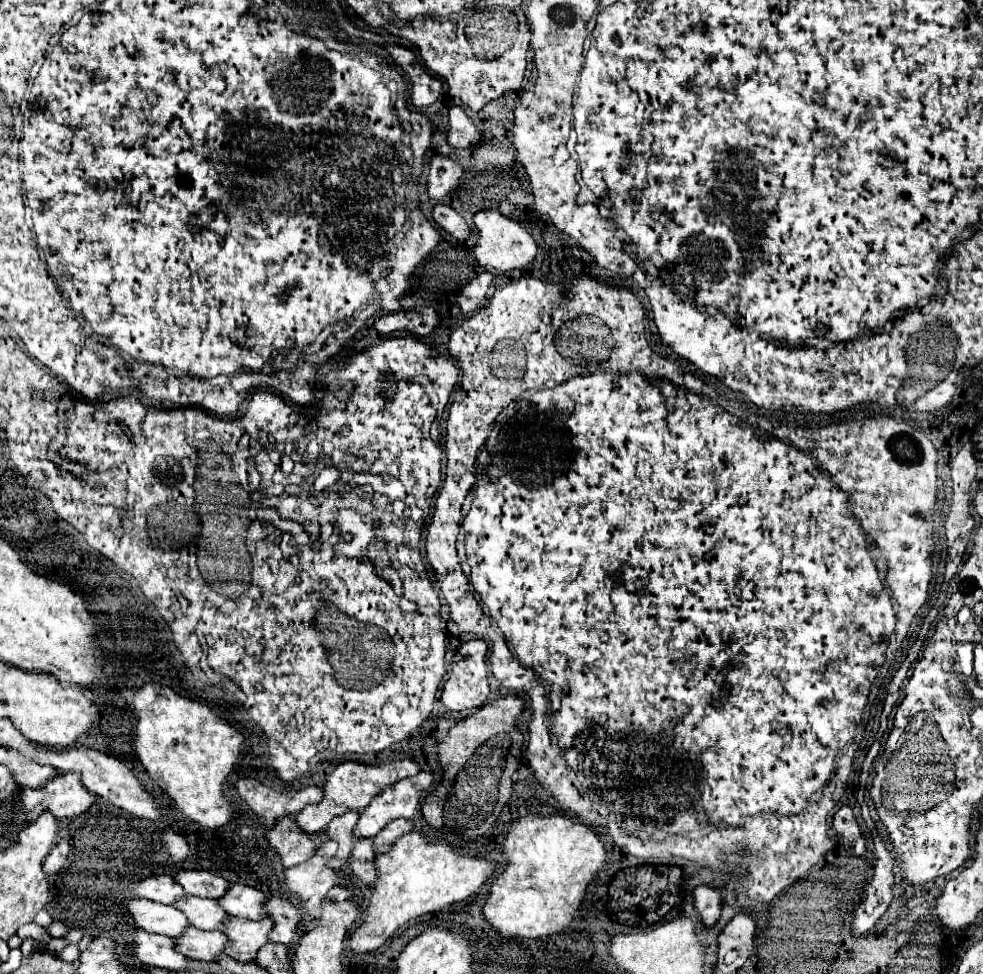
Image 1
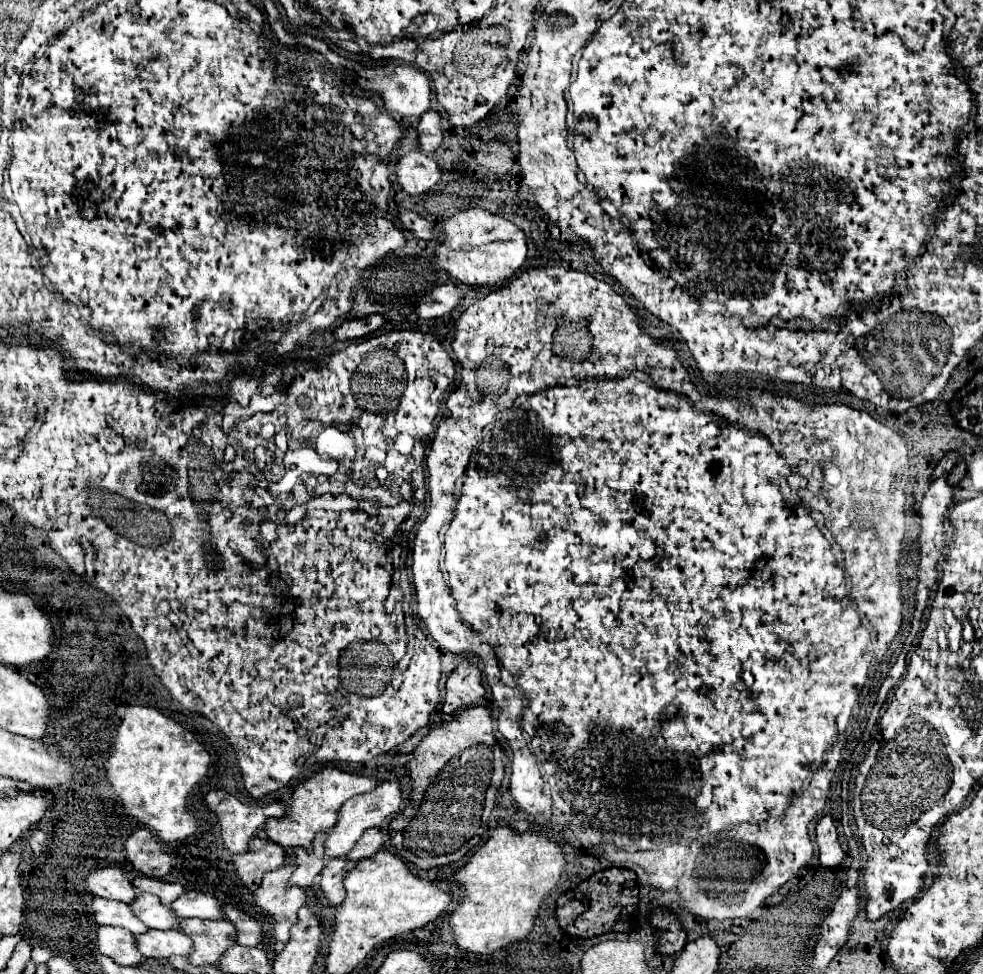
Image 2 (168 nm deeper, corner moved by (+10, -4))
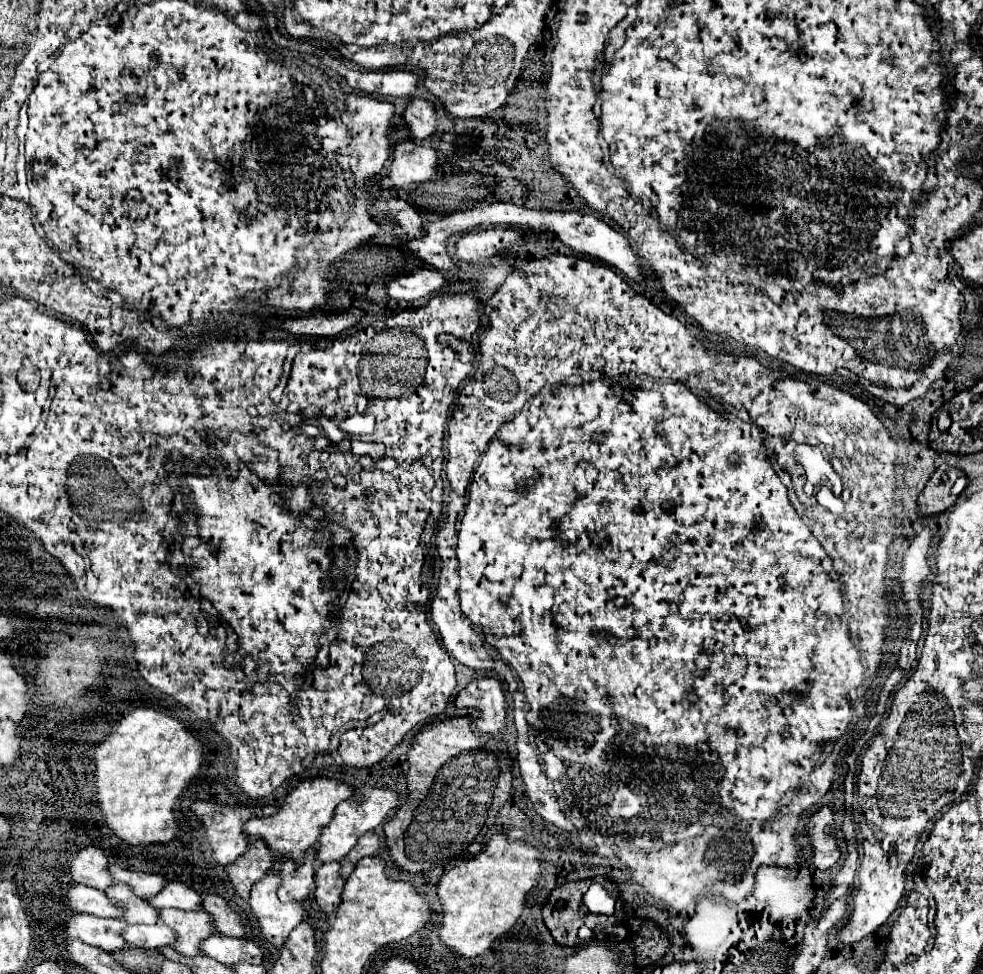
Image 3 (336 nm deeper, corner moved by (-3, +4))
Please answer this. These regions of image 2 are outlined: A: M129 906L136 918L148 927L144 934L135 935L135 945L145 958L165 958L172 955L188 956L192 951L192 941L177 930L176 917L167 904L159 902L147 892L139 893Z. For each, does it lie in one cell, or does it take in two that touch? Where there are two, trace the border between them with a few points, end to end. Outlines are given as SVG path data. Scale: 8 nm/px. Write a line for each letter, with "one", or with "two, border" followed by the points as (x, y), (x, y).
A: two, border (149, 929), (163, 929), (176, 929)

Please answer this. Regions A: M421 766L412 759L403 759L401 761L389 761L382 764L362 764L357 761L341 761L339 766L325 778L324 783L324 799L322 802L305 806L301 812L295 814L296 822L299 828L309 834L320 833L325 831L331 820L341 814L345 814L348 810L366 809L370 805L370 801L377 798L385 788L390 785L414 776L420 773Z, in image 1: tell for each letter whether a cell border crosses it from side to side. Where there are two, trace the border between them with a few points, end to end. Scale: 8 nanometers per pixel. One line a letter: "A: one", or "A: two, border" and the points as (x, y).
A: one

